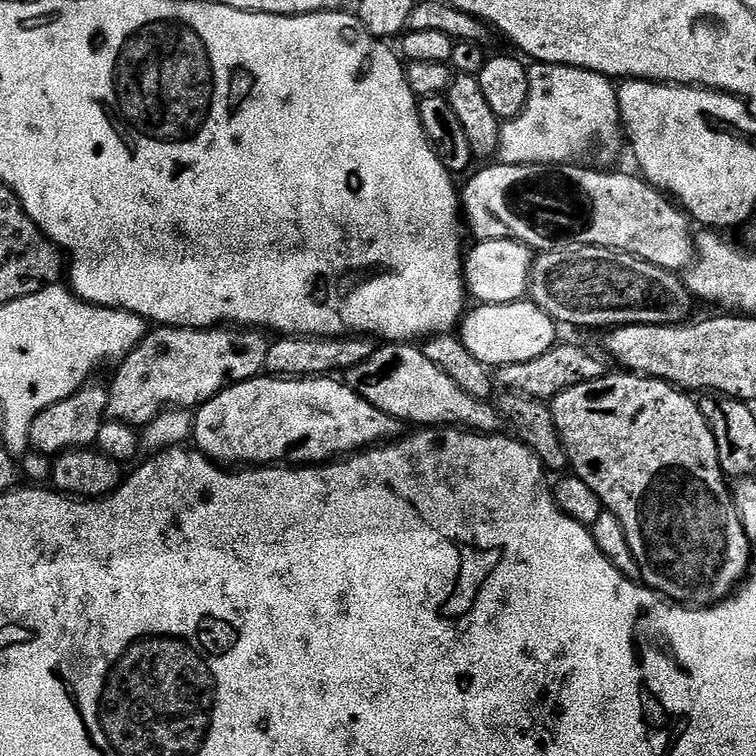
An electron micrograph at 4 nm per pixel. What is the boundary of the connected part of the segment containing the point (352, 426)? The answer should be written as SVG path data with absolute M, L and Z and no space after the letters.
M261 374L246 382L231 384L230 387L224 388L210 402L201 404L194 412L194 423L192 425L191 439L196 440L195 447L203 452L209 460L220 466L276 466L281 462L287 462L292 466L319 466L335 461L337 458L347 457L349 454L355 454L361 450L367 450L373 446L383 445L385 442L392 442L401 435L401 421L396 420L390 414L378 410L378 406L370 406L366 398L354 394L347 384L336 378L309 378L306 380L282 380L275 376Z

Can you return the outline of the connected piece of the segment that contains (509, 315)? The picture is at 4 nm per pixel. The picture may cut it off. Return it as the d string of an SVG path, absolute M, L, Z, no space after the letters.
M531 299L515 300L512 304L482 304L473 309L461 319L458 335L466 350L470 350L478 362L493 369L514 362L530 362L530 358L546 354L546 350L555 348L558 343L557 321L533 304Z

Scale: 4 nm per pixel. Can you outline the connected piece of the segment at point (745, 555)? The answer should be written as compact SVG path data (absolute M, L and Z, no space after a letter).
M627 370L619 374L621 376L609 374L597 380L582 382L578 386L570 386L550 401L554 426L564 443L564 452L568 456L571 471L578 478L582 478L582 482L586 482L586 486L590 486L594 494L598 494L598 498L604 504L604 511L614 514L614 518L618 518L618 522L622 524L622 530L626 532L626 542L630 544L630 554L634 554L634 562L638 562L640 580L645 588L651 588L656 595L664 597L665 600L698 608L706 608L720 603L721 600L727 600L750 571L748 563L752 560L753 541L746 534L744 524L740 520L740 512L732 500L732 488L724 471L720 469L714 434L702 414L699 403L689 393L674 384L667 384L664 380L655 380L643 374L633 374Z

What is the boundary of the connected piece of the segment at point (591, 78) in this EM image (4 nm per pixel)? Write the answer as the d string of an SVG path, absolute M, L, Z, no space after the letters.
M533 63L528 68L528 81L530 90L526 98L526 106L514 120L503 121L500 125L500 147L498 149L498 160L502 164L567 164L569 162L579 161L579 156L584 156L591 150L595 144L612 144L616 139L621 139L622 125L620 123L620 103L616 97L618 91L617 85L611 79L597 72L592 72L589 68L571 68L565 64L542 64Z

